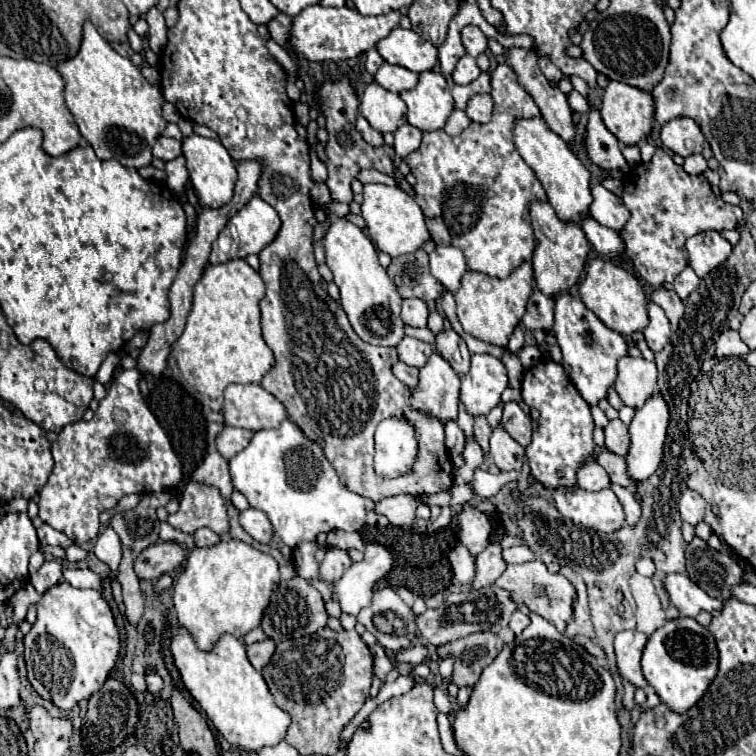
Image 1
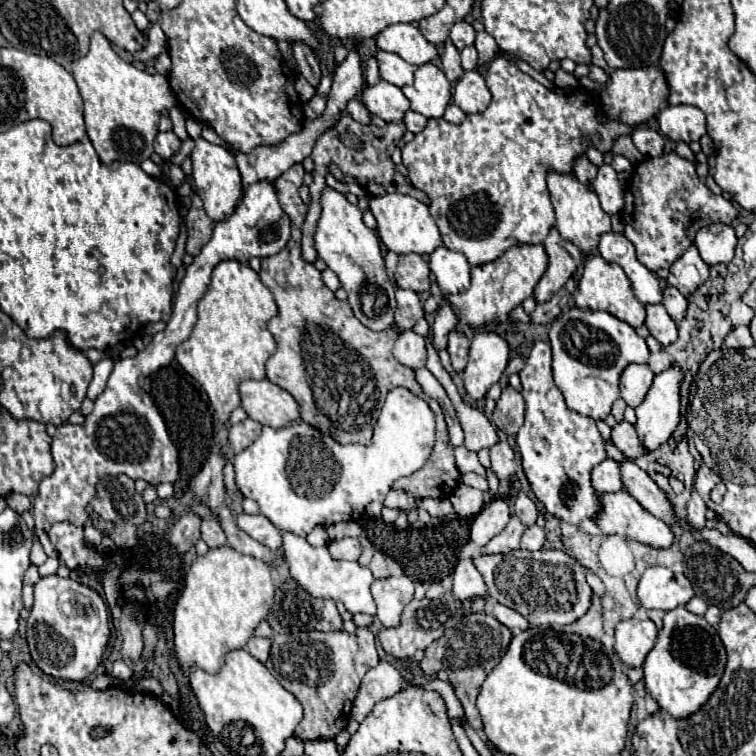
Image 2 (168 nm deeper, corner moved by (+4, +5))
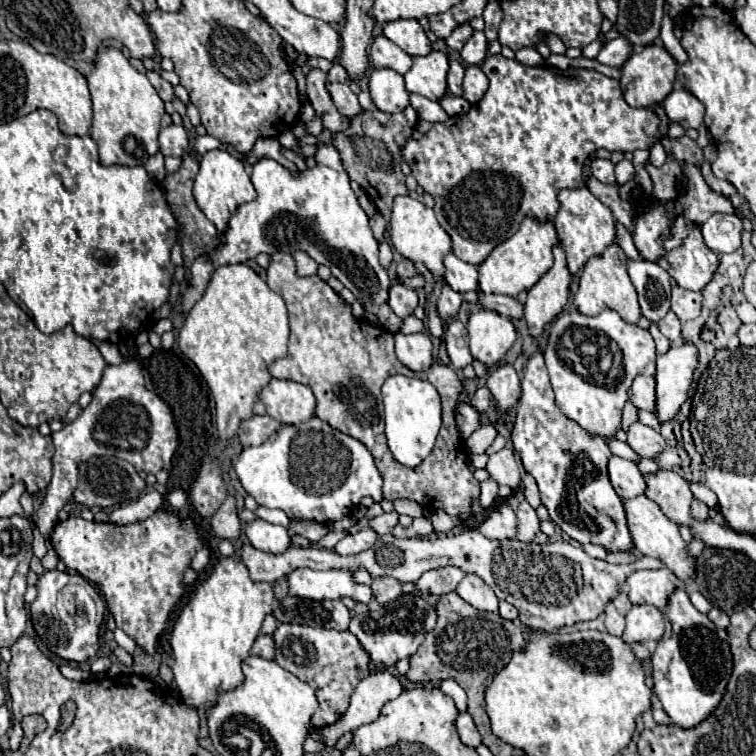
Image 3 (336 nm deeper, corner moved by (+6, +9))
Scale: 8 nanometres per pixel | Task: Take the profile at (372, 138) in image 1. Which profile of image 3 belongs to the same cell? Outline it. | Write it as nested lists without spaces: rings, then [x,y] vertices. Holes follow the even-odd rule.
[[[327,82],[327,92],[331,94],[337,110],[343,116],[355,116],[361,112],[361,106],[357,102],[357,94],[349,88],[349,84],[341,84],[341,82]]]

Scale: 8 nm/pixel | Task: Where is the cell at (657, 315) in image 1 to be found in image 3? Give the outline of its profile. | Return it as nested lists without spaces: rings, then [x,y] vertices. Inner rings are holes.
[[[667,312],[667,316],[659,322],[659,330],[661,330],[671,342],[679,342],[679,340],[681,340],[681,320],[679,320],[673,312]]]

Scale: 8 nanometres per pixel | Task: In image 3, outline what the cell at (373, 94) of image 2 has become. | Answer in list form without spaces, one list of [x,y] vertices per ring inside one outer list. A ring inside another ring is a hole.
[[[389,68],[371,72],[369,94],[373,104],[383,112],[401,112],[409,104],[409,92],[405,88],[403,76]]]

